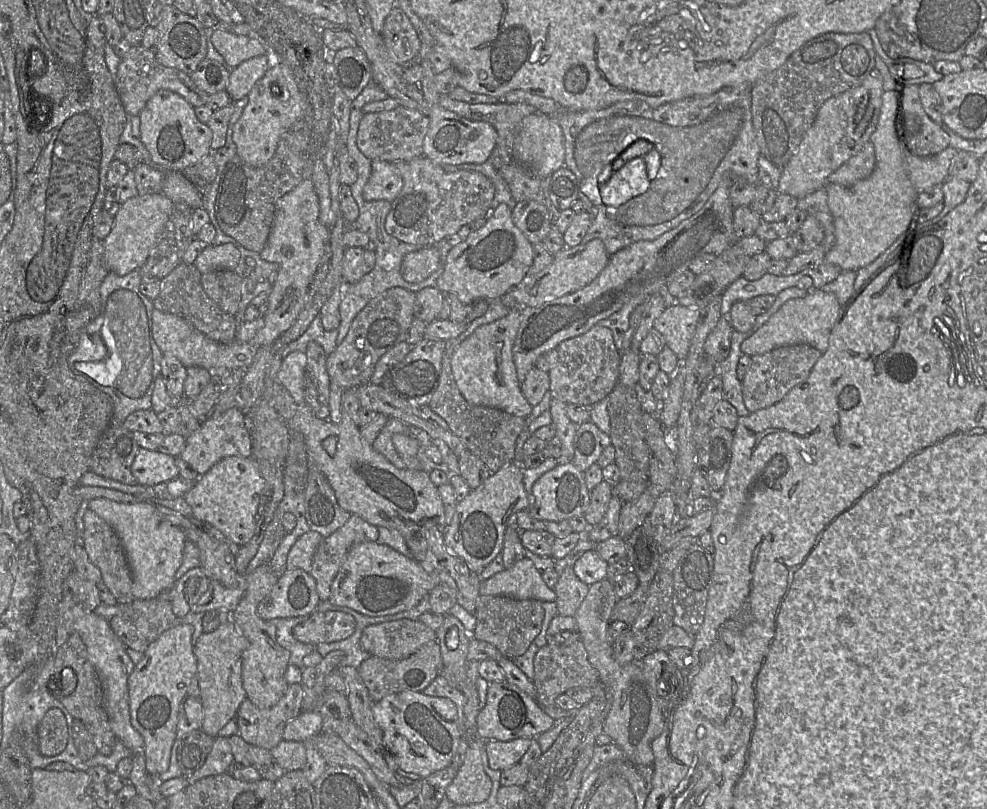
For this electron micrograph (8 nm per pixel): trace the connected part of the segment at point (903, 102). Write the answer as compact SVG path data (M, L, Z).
M919 85L904 86L899 92L895 129L899 142L917 157L932 157L950 146L949 135L925 112L919 97Z

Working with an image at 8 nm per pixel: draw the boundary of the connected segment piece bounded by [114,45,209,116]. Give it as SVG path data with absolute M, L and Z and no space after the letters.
M141 45L131 46L126 55L121 58L114 83L128 116L139 115L148 100L160 90L169 90L179 94L194 108L206 105L209 100L209 94L199 89L191 80L190 75L161 65L156 60L155 53Z

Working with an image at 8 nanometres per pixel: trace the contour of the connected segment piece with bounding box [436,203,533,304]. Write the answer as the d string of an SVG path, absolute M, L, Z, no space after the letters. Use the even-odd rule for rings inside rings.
M501 203L483 227L451 248L436 287L444 294L456 295L463 304L496 300L525 279L532 263L533 244L513 223L509 206Z

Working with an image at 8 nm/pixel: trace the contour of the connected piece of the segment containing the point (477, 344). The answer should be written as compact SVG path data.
M509 308L505 317L478 327L455 349L451 368L457 387L469 404L497 408L526 418L532 406L521 391L512 354L520 315L521 308Z

